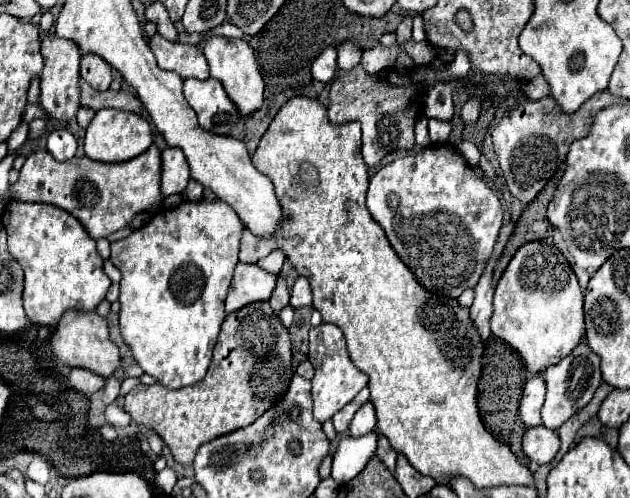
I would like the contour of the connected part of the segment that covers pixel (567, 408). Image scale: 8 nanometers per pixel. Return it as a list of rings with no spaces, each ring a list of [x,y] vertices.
[[[581,343],[581,347],[577,347],[577,351],[573,351],[573,355],[567,355],[565,359],[561,359],[561,363],[545,369],[543,377],[547,381],[547,399],[545,399],[541,417],[543,417],[543,425],[547,429],[555,431],[569,417],[573,417],[577,411],[581,411],[591,401],[593,393],[597,391],[597,387],[601,383],[599,359],[593,355],[593,351],[587,347],[587,343]]]

